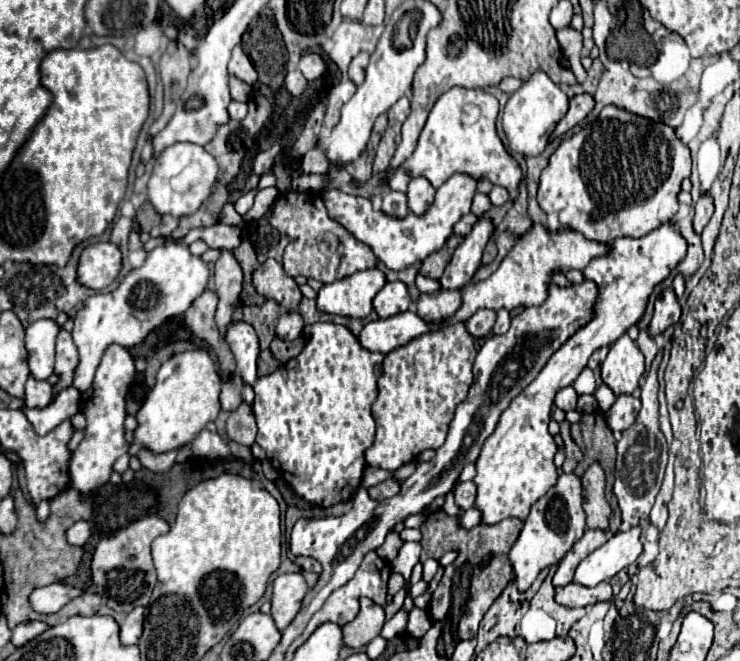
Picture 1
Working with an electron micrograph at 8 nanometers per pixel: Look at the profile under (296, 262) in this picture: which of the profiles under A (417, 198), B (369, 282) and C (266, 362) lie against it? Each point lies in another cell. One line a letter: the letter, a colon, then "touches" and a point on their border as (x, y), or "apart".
A: apart
B: touches (349, 275)
C: apart

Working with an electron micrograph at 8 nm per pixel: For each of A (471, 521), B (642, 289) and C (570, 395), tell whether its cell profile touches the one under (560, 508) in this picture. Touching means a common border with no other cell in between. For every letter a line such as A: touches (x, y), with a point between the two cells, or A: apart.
A: apart
B: touches (541, 496)
C: apart

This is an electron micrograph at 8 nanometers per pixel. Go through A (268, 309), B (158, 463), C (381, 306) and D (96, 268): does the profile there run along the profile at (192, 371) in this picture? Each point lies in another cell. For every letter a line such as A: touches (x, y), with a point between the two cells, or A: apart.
A: apart
B: touches (153, 450)
C: apart
D: apart

